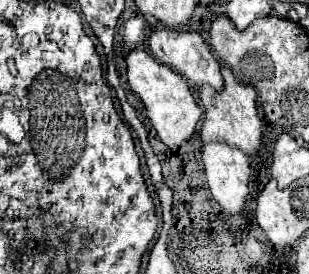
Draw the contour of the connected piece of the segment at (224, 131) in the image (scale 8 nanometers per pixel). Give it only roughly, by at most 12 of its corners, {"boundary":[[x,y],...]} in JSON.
{"boundary":[[221,68],[225,88],[199,88],[201,142],[255,156],[263,120],[255,90]]}

